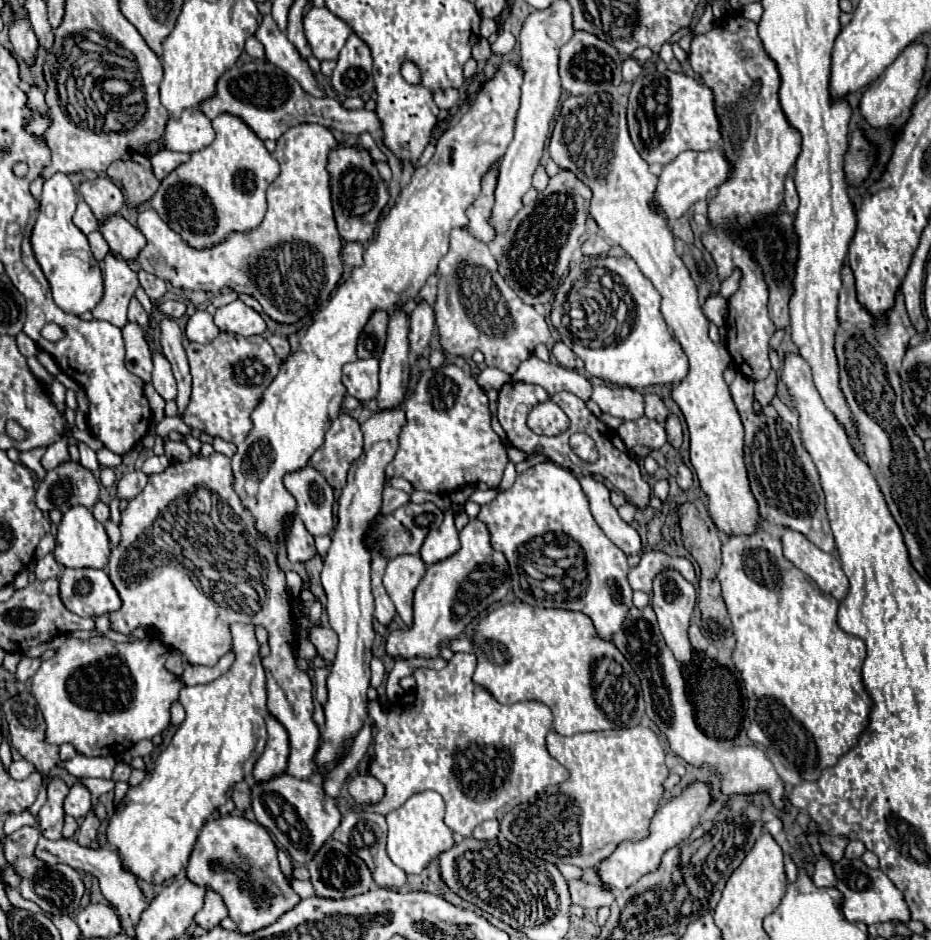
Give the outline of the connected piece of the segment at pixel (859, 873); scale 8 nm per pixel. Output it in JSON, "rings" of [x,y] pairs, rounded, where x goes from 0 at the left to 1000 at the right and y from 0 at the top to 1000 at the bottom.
{"rings":[[[905,913],[901,919],[895,921],[899,930],[899,945],[905,949],[905,972],[914,981],[929,981],[929,983],[940,983],[940,981],[976,981],[979,970],[974,966],[974,960],[970,957],[970,951],[961,940],[946,928],[946,926],[936,926],[931,923],[925,915],[910,915]]]}

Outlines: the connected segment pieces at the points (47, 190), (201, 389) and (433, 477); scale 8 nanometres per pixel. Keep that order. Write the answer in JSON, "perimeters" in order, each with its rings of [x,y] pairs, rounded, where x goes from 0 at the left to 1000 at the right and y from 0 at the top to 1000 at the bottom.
{"perimeters":[[[[72,185],[55,187],[46,196],[44,221],[33,249],[33,262],[40,279],[44,281],[55,302],[59,323],[74,334],[89,334],[93,330],[100,330],[111,317],[111,296],[108,296],[106,279],[100,274],[96,266],[93,251],[85,247],[85,243],[76,234],[81,226],[81,217],[83,217],[83,204],[74,187]]],[[[237,353],[224,366],[201,366],[201,379],[207,400],[205,426],[194,440],[194,447],[205,455],[208,466],[216,460],[235,464],[244,470],[259,472],[270,460],[270,438],[276,432],[282,415],[300,396],[300,381],[282,357],[257,357]]],[[[478,387],[469,394],[461,389],[454,391],[444,417],[435,423],[435,440],[437,440],[437,449],[429,462],[426,483],[414,500],[416,509],[422,509],[422,506],[435,509],[437,513],[441,513],[446,521],[456,521],[456,523],[465,523],[474,528],[484,526],[504,515],[515,515],[515,513],[521,513],[525,519],[536,517],[540,500],[547,491],[545,477],[540,474],[538,466],[527,455],[523,419],[493,389]]]]}

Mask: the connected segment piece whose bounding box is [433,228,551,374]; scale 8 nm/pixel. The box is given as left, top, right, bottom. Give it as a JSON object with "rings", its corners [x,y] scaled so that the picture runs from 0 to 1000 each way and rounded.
{"rings":[[[489,243],[484,247],[484,264],[474,274],[469,294],[472,311],[465,330],[472,364],[478,374],[502,383],[510,372],[517,372],[523,389],[551,398],[557,387],[573,377],[577,366],[590,362],[592,353],[585,336],[557,319],[536,291],[523,260],[506,251],[499,243]]]}

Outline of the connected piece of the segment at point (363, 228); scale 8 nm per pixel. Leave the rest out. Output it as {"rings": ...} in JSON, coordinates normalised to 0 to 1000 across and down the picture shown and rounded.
{"rings":[[[364,153],[353,164],[353,185],[356,185],[356,204],[358,204],[358,223],[364,243],[364,251],[368,255],[381,257],[398,257],[403,251],[403,238],[407,234],[409,223],[418,213],[416,196],[409,191],[403,172],[396,162],[386,162],[375,153]]]}

